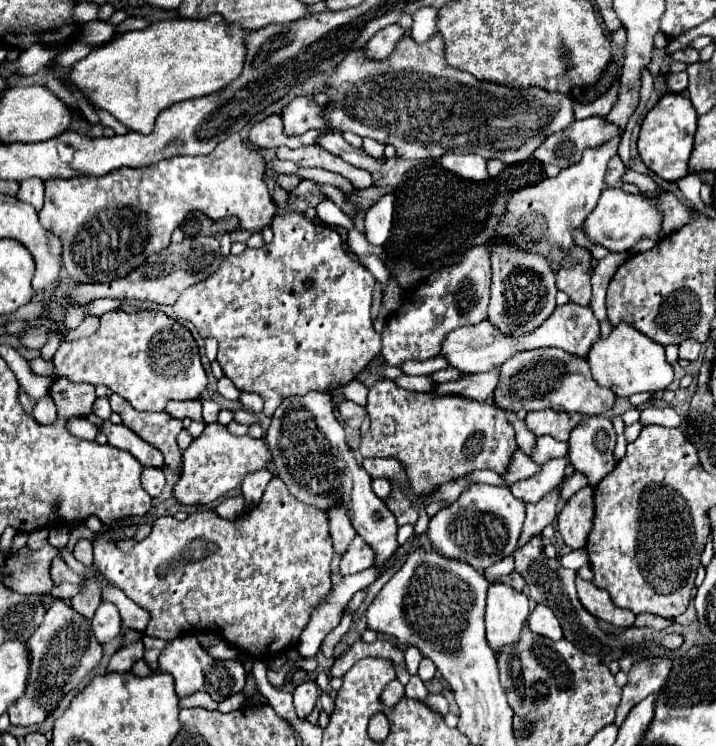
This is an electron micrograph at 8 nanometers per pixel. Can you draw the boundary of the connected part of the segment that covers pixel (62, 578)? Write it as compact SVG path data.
M56 557L52 561L50 575L52 575L52 581L54 581L52 597L70 601L82 591L82 579L72 569L68 569L68 565L64 563L62 557Z

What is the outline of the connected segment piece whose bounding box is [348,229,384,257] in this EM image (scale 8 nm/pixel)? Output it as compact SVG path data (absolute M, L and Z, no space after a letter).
M352 229L348 233L348 247L356 255L376 255L376 257L384 257L384 249L382 247L376 247L376 245L370 245L368 239L364 237L364 233L360 233L356 229Z

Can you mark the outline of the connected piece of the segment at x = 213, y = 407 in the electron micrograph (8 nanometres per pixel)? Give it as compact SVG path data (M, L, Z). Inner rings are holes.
M200 399L202 401L202 409L204 409L204 421L206 423L212 423L212 421L216 421L216 415L218 415L218 411L222 409L218 403L214 403L214 401L210 401L210 399Z

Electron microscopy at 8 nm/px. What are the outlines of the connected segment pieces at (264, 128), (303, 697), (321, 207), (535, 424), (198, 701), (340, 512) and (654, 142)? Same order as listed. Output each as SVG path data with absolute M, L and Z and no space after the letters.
M270 115L264 121L256 123L250 129L250 143L256 147L300 147L300 145L316 145L322 131L312 129L300 137L284 137L282 133L282 119L280 115Z
M304 681L294 689L294 707L300 717L308 717L318 699L318 685L314 681Z
M330 199L316 205L316 215L324 224L332 227L340 227L340 229L346 229L346 231L350 231L354 227L352 219L348 215L344 215Z
M532 411L526 415L526 427L534 435L550 435L556 441L568 441L570 431L578 425L582 415L558 413L558 411Z
M194 693L190 697L180 699L180 707L206 707L206 709L216 709L216 701L208 693Z
M332 509L332 513L328 513L328 519L330 519L330 537L334 541L334 551L338 555L344 555L348 545L356 537L356 531L350 525L350 519L344 513L344 509Z
M688 95L662 97L658 105L646 115L642 121L640 137L638 137L638 153L644 165L662 177L664 181L678 181L688 175L688 163L694 149L694 133L696 133L696 111L688 101Z

